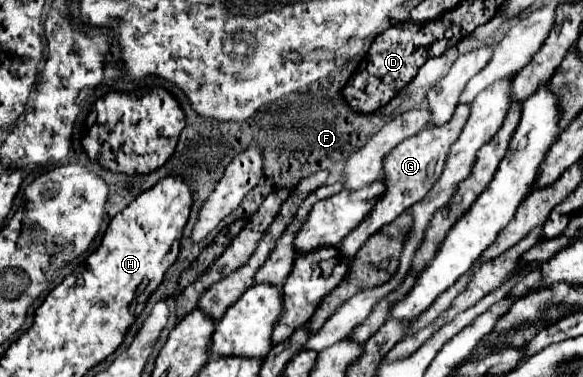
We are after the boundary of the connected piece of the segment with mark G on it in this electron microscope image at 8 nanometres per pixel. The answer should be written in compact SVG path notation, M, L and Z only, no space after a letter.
M457 105L453 117L445 125L441 125L441 127L425 127L415 137L409 137L409 139L401 141L383 159L385 193L379 197L379 201L375 203L375 207L371 209L371 213L363 219L363 223L359 223L359 227L355 227L355 231L351 231L351 235L347 235L347 239L343 239L343 243L339 243L339 251L343 251L343 259L347 259L347 261L353 259L355 253L359 251L359 247L373 233L377 233L383 225L389 225L407 207L411 207L413 203L417 203L419 199L425 197L425 193L431 189L431 185L435 183L435 179L441 175L445 159L447 159L447 151L457 141L461 129L465 125L467 115L469 115L469 105Z

